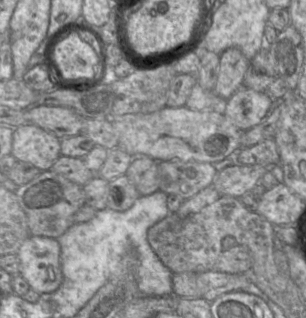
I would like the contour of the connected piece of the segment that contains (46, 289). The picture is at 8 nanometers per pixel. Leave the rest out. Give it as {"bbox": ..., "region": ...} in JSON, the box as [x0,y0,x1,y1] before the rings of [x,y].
{"bbox":[16,235,62,295],"region":[[[30,235],[16,253],[19,274],[40,295],[56,291],[62,281],[61,249],[55,238]]]}

